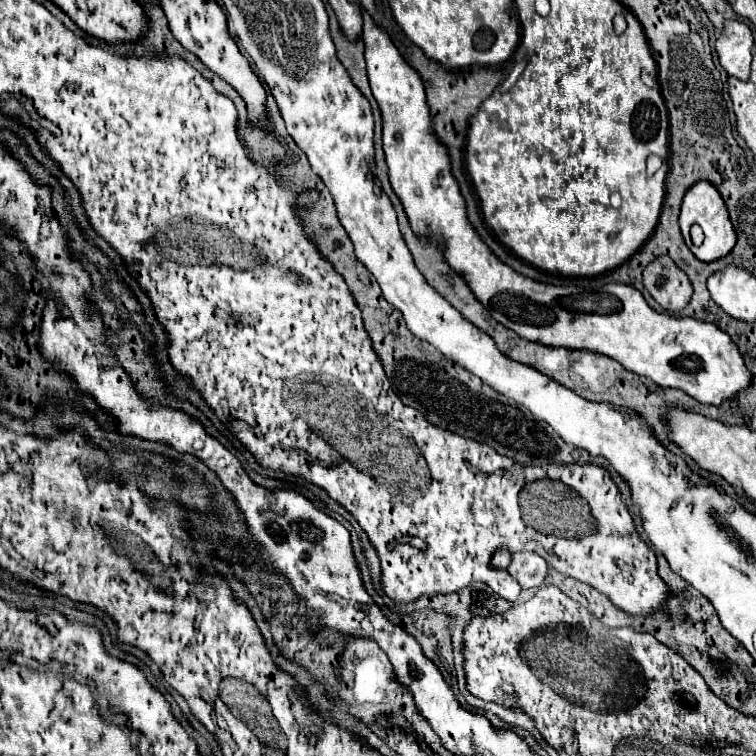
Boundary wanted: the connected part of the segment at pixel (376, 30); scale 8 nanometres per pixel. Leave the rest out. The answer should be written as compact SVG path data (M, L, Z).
M367 10L361 12L367 74L383 116L383 150L391 188L399 196L413 232L437 244L445 262L463 276L489 314L501 314L501 324L515 330L521 338L545 346L585 348L611 356L623 368L659 386L679 388L703 404L719 406L751 382L751 372L745 368L737 346L715 324L659 314L645 302L639 290L627 284L601 288L607 293L581 293L583 290L575 286L535 282L503 264L467 218L465 198L451 174L449 150L433 130L421 76L403 60L389 34L373 16Z

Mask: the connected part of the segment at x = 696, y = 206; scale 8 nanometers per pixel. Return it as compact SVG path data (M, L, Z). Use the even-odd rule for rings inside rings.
M701 180L697 184L693 184L685 198L683 198L683 204L681 204L681 216L679 216L679 226L681 226L681 234L685 238L685 244L689 246L689 250L703 262L713 262L713 260L719 260L723 256L727 256L735 242L737 242L737 234L735 234L735 228L729 220L729 210L721 198L721 194L715 190L715 186L709 182L709 180ZM693 224L699 224L703 228L703 234L705 234L705 242L701 246L693 246L691 244L691 236L689 236L689 230Z

